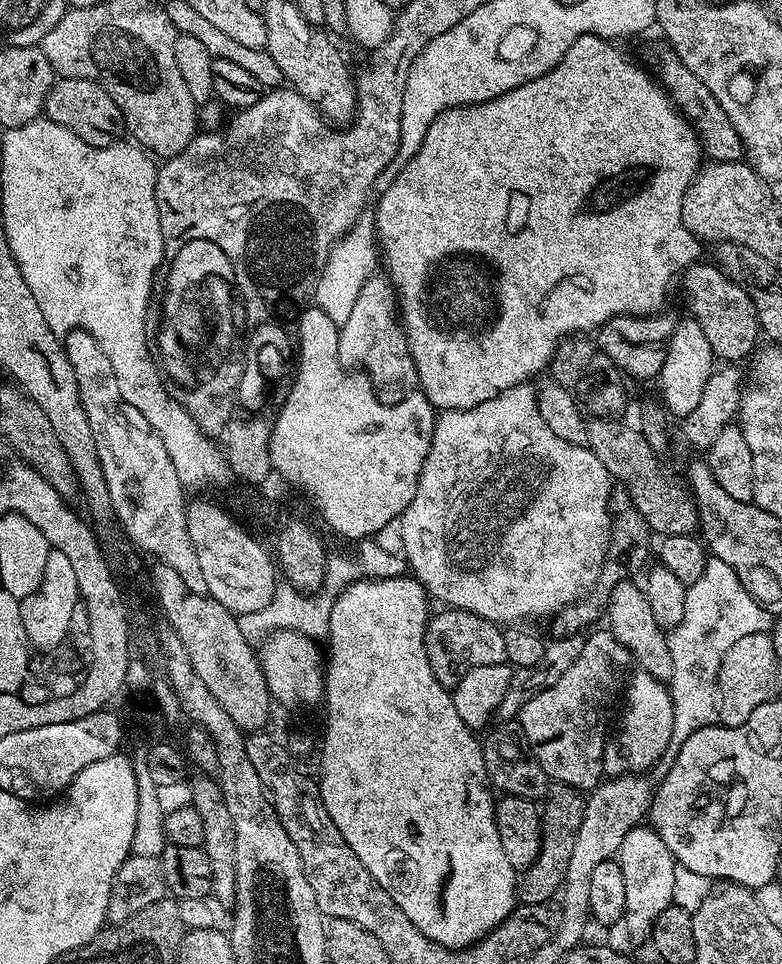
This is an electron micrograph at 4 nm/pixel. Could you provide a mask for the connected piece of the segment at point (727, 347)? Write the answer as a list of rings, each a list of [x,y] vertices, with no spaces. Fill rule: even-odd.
[[[697,262],[685,268],[684,300],[688,303],[687,315],[702,326],[706,339],[710,342],[713,357],[720,362],[747,361],[753,355],[762,333],[760,323],[754,310],[754,302],[750,302],[750,294],[742,290],[715,263]]]

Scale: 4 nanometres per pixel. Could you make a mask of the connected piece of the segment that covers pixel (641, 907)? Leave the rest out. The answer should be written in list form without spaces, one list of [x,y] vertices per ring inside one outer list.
[[[646,824],[637,825],[623,836],[616,859],[622,869],[622,926],[634,939],[645,941],[651,933],[655,918],[672,903],[674,870],[677,865],[661,836]]]

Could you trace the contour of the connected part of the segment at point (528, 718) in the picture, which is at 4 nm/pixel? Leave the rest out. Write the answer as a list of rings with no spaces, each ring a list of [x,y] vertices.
[[[608,630],[595,632],[581,643],[578,658],[574,658],[570,670],[566,670],[558,682],[535,692],[518,709],[518,727],[524,733],[528,751],[540,763],[549,781],[579,790],[595,788],[605,775],[604,727],[608,724],[608,707],[612,704],[616,687],[618,692],[630,668],[626,646]]]

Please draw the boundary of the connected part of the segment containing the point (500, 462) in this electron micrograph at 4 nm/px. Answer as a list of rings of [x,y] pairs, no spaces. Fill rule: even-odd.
[[[528,382],[515,384],[513,388],[499,392],[486,402],[478,402],[473,408],[450,408],[437,415],[432,441],[416,483],[416,493],[406,510],[398,517],[404,547],[402,555],[429,597],[433,601],[441,600],[444,603],[441,605],[448,608],[462,608],[501,626],[516,626],[521,622],[528,622],[524,620],[531,616],[551,617],[561,608],[575,605],[595,584],[604,565],[608,541],[614,536],[612,520],[608,517],[608,484],[610,485],[610,477],[606,466],[598,462],[598,458],[588,447],[562,442],[558,434],[554,434],[544,425],[536,409],[536,388]]]

